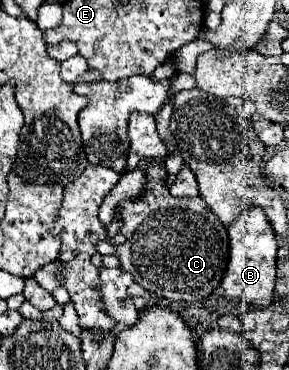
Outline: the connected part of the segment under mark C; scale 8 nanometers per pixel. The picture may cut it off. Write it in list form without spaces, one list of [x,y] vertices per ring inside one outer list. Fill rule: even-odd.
[[[154,161],[148,167],[146,177],[148,177],[148,187],[144,195],[136,201],[120,203],[120,213],[124,223],[120,233],[126,235],[126,243],[116,247],[116,257],[122,261],[122,269],[132,273],[134,281],[140,283],[146,291],[164,297],[168,301],[186,301],[186,303],[202,301],[218,287],[228,265],[230,243],[228,243],[226,227],[208,209],[202,197],[176,199],[168,193],[168,187],[164,185],[164,161]]]

